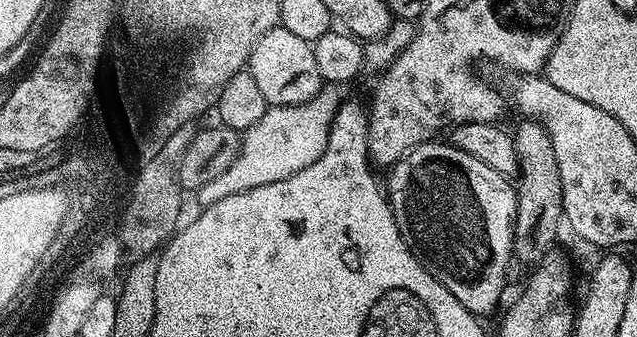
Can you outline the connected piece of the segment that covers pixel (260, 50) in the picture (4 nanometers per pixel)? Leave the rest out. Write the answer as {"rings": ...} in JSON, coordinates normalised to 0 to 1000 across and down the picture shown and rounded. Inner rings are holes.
{"rings":[[[441,74],[422,86],[422,98],[416,98],[410,122],[403,122],[394,160],[391,208],[397,240],[403,240],[405,258],[410,261],[416,300],[429,318],[482,306],[510,255],[498,205],[498,175],[491,169],[490,131],[454,98],[454,86]]]}

